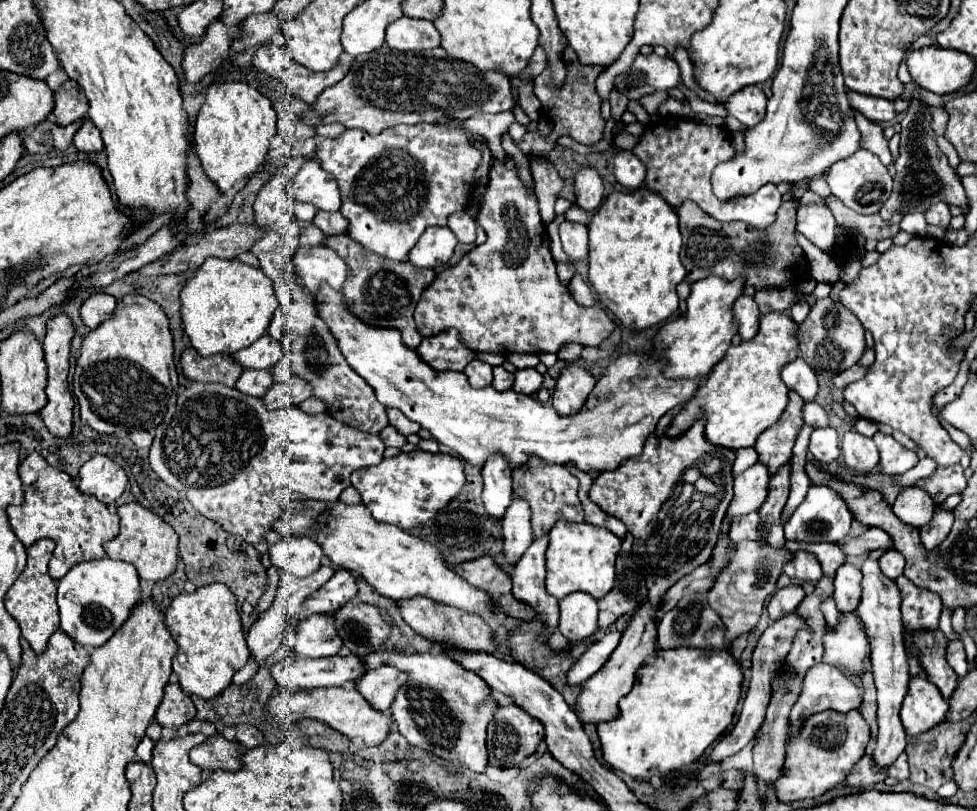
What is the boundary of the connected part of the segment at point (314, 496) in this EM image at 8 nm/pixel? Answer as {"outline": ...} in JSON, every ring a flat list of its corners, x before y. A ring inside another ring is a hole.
{"outline":[[191,382,191,386,179,394,177,406,167,410,165,422,157,426,149,462,153,472,167,486,183,492,199,514,249,544,261,544,289,502,339,502,339,494,351,486,349,476,359,468,379,464,383,450,385,446,379,436,369,434,367,440,365,432,345,426,329,414,307,414,299,406,267,410,263,398,247,396,225,384]]}

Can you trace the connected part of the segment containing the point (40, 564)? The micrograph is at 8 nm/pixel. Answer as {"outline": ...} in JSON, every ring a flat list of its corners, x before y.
{"outline":[[39,540,27,550,27,566,21,576,13,582,7,592,5,606,7,612,17,620,21,628,21,636,31,644,35,654,41,654,55,630,59,630,59,606,57,606,57,582,49,576,47,564,53,556,55,542,53,540]]}

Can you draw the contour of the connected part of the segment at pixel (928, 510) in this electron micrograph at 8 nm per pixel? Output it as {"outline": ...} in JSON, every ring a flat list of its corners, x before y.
{"outline":[[911,486,911,488,905,488,899,492,899,496,893,504,893,512,901,522,921,528,931,522,933,512,935,512,935,504,925,490]]}

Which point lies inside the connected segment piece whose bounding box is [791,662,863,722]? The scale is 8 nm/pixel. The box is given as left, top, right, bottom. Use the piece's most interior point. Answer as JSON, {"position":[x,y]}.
{"position":[824,688]}

